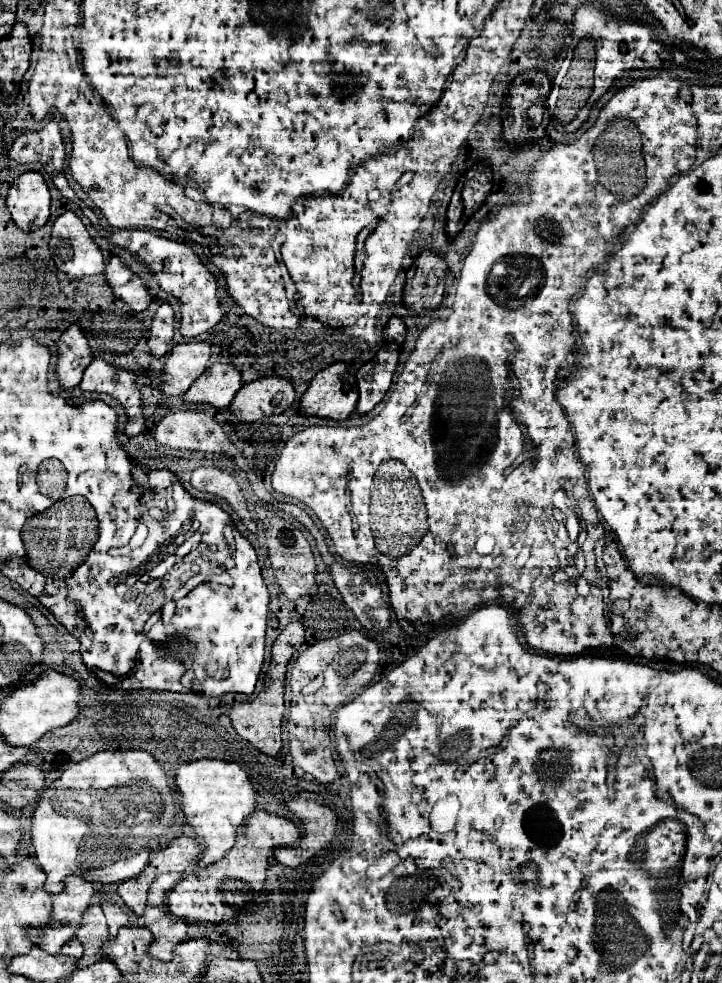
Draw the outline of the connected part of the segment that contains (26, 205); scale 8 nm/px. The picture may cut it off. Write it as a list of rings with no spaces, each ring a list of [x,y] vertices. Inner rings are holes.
[[[28,171],[12,181],[6,207],[14,225],[22,231],[36,231],[50,217],[50,191],[40,173]]]

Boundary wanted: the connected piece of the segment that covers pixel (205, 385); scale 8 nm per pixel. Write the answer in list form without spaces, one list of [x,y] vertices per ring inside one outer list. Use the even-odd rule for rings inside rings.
[[[216,363],[208,367],[198,377],[198,381],[194,381],[194,385],[182,395],[182,399],[188,403],[206,403],[216,409],[222,409],[230,405],[232,397],[238,393],[240,387],[240,371],[230,363]]]

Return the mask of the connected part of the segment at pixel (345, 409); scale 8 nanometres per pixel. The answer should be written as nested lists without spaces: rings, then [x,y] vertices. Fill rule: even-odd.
[[[346,363],[330,365],[328,369],[316,373],[310,387],[302,395],[300,415],[306,417],[326,417],[334,421],[344,421],[358,403],[356,379],[348,373]]]

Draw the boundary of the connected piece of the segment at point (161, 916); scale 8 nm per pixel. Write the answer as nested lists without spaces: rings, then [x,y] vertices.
[[[148,905],[144,921],[154,937],[148,949],[149,955],[158,960],[171,960],[176,945],[182,943],[184,935],[187,935],[188,924],[172,917],[166,905]]]

